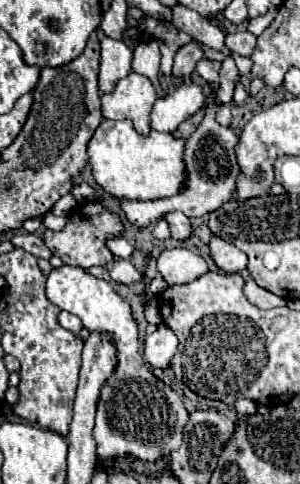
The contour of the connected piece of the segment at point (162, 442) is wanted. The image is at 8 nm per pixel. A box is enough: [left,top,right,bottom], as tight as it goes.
[46,266,188,462]

